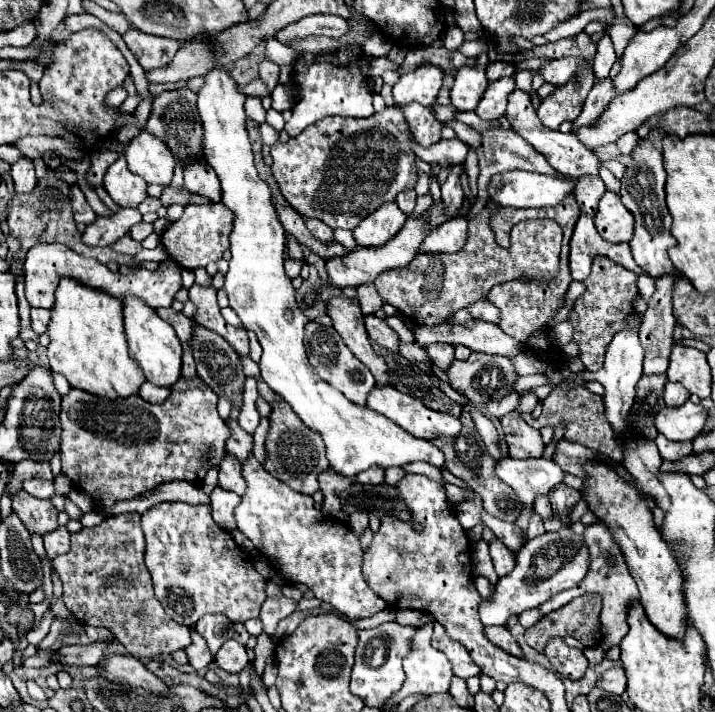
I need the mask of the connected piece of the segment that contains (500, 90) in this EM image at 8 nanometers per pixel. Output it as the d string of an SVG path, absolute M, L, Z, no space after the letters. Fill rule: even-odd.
M499 78L497 82L489 84L481 102L475 108L475 114L483 120L501 118L507 108L507 96L509 96L509 92L513 92L513 88L515 88L513 78Z

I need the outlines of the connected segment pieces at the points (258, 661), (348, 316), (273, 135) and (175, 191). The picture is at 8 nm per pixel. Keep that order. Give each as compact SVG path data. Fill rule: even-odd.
M261 632L257 636L257 646L255 646L255 668L257 668L259 674L263 674L265 662L267 662L269 656L273 656L273 650L275 650L275 642L271 640L271 636Z
M331 298L327 302L327 314L331 316L333 328L339 332L339 336L343 338L347 348L351 348L351 352L373 372L377 384L379 386L389 384L387 364L371 348L371 342L369 342L365 324L363 324L359 300Z
M259 124L259 134L261 134L263 144L267 144L267 146L273 146L279 140L277 130L273 126L269 126L269 124Z
M167 186L167 188L163 188L163 194L161 194L159 200L161 200L163 206L171 206L171 204L187 206L191 196L193 196L193 194L191 194L187 188L173 188L173 186Z

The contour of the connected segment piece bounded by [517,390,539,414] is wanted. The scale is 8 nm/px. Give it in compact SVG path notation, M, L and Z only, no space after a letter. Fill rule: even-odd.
M527 390L527 392L523 392L521 394L521 404L517 406L517 410L521 410L521 412L533 412L535 410L535 406L539 404L539 400L531 394L531 390Z

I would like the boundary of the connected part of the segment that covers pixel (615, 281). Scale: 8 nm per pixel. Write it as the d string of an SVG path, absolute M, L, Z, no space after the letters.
M597 256L593 260L593 268L589 278L583 282L587 286L585 294L581 294L575 302L575 314L573 318L573 326L575 326L575 334L573 340L579 342L579 358L585 364L587 370L597 372L603 366L603 356L607 352L607 346L613 338L613 334L617 330L621 330L625 318L633 312L633 298L637 296L637 286L635 286L637 276L629 270L625 270L621 264L605 258L605 256Z

